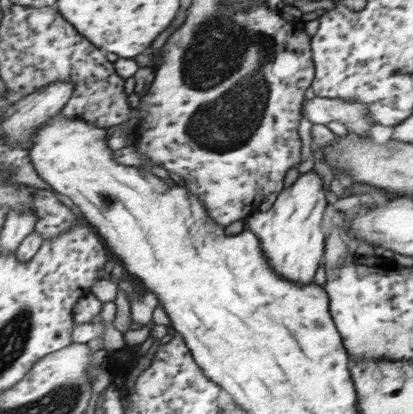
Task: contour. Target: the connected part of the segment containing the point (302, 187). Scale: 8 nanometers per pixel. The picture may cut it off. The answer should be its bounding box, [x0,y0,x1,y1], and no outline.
[247,169,328,286]

